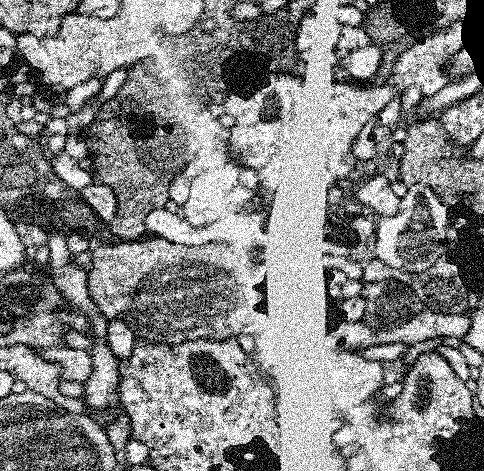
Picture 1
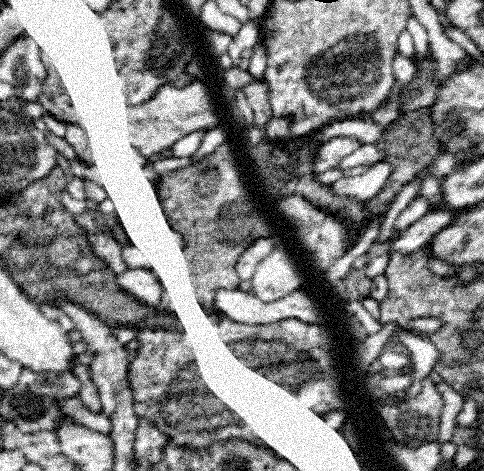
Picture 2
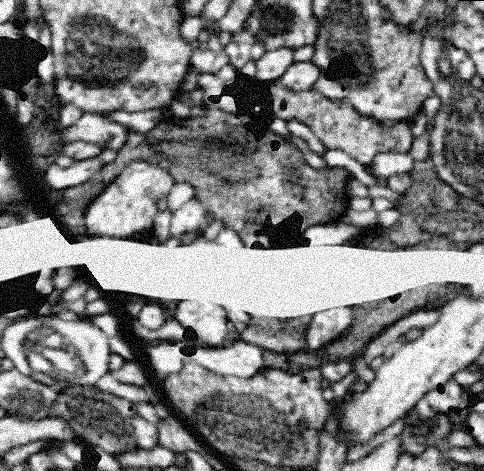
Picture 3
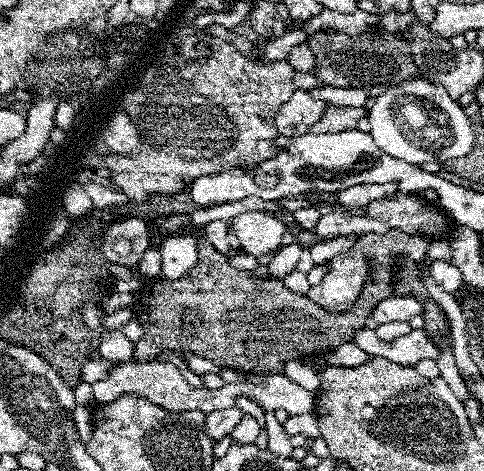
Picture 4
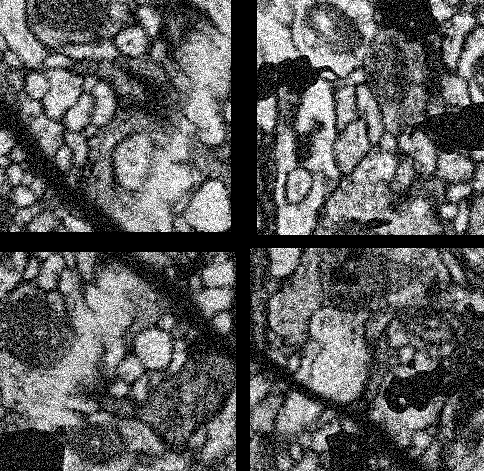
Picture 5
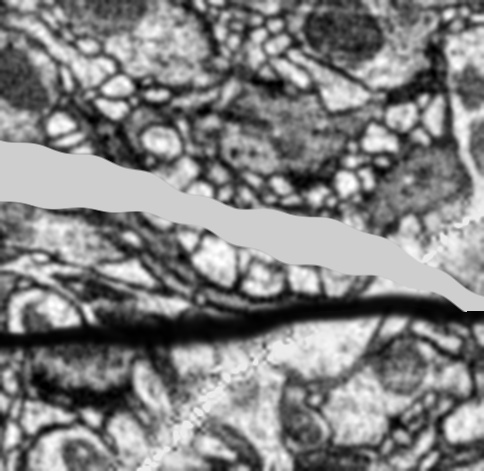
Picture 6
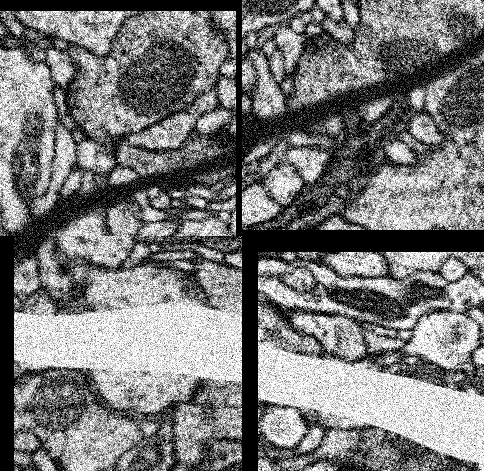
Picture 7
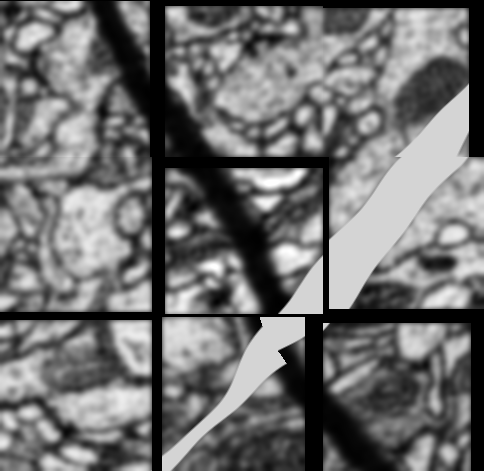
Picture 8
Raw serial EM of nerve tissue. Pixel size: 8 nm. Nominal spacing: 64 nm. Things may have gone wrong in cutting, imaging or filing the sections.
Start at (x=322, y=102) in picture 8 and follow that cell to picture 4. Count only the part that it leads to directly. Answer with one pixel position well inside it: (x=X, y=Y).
(x=387, y=331)

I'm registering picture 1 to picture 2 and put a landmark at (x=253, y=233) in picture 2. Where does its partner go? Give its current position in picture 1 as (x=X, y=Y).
(x=181, y=158)

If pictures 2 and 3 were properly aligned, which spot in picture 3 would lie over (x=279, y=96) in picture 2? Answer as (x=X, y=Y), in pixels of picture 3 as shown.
(x=164, y=74)

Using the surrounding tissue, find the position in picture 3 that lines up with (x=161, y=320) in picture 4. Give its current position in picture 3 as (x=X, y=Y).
(x=322, y=191)

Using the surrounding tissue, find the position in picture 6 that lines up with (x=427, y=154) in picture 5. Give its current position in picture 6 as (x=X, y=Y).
(x=153, y=390)

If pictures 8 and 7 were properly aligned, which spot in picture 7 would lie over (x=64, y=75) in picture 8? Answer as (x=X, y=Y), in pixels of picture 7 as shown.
(x=92, y=121)

